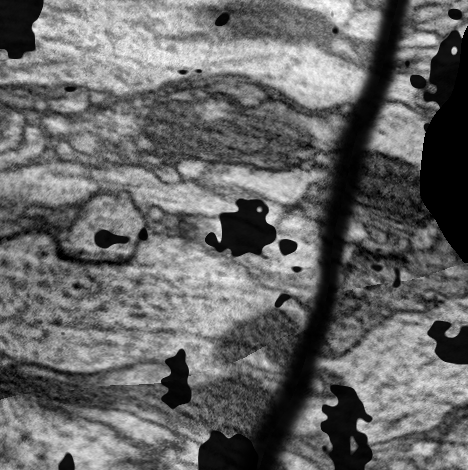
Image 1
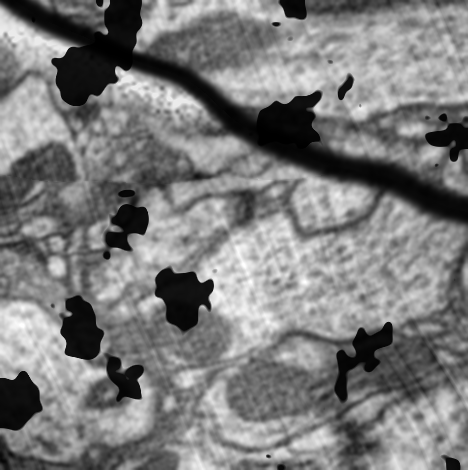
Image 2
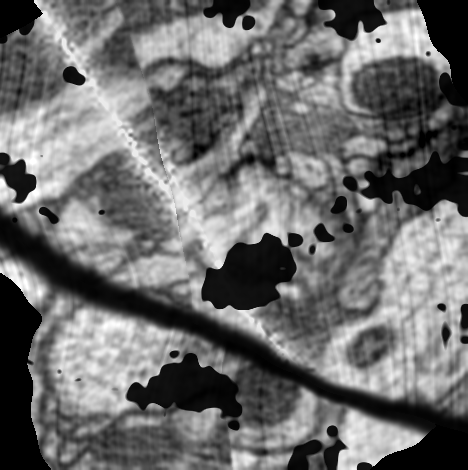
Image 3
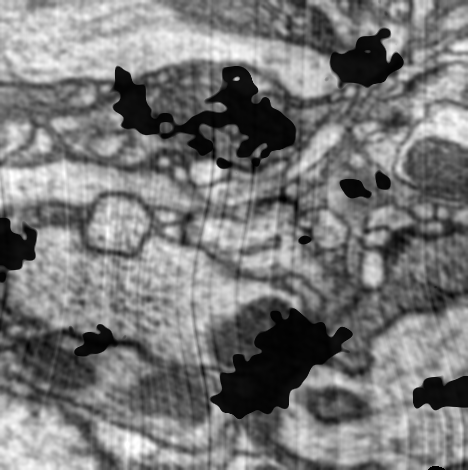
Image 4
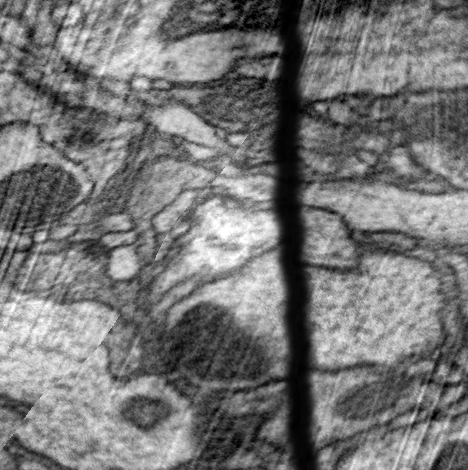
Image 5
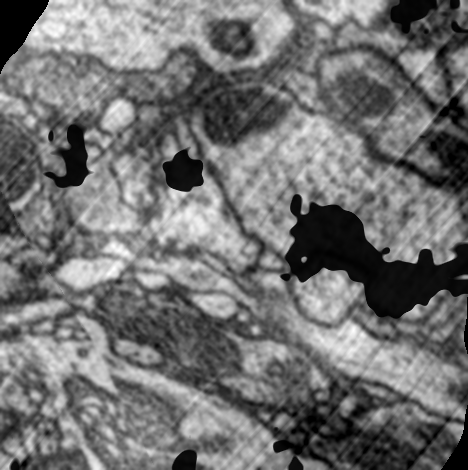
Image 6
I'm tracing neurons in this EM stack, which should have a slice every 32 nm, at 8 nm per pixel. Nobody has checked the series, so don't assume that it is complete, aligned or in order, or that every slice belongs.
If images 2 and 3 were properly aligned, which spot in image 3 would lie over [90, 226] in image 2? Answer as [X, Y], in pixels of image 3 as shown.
[320, 160]

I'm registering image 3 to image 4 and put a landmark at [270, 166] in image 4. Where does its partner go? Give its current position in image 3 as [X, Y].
[213, 140]

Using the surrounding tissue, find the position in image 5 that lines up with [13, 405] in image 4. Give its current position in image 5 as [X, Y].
[411, 434]

